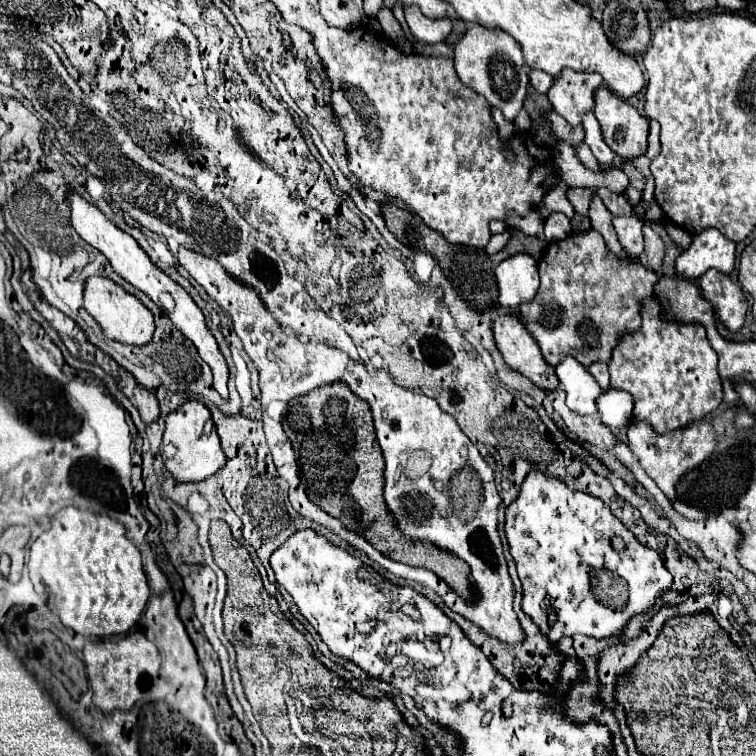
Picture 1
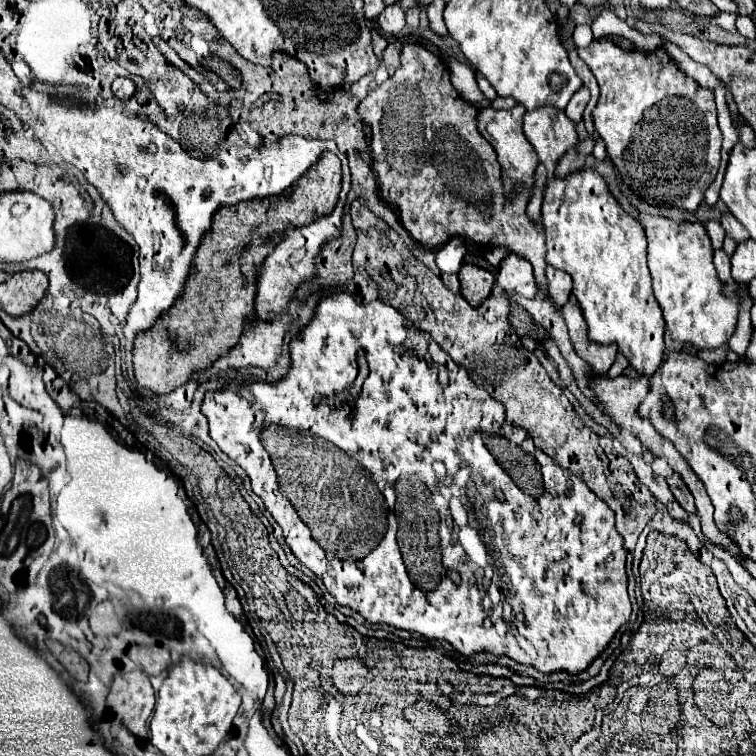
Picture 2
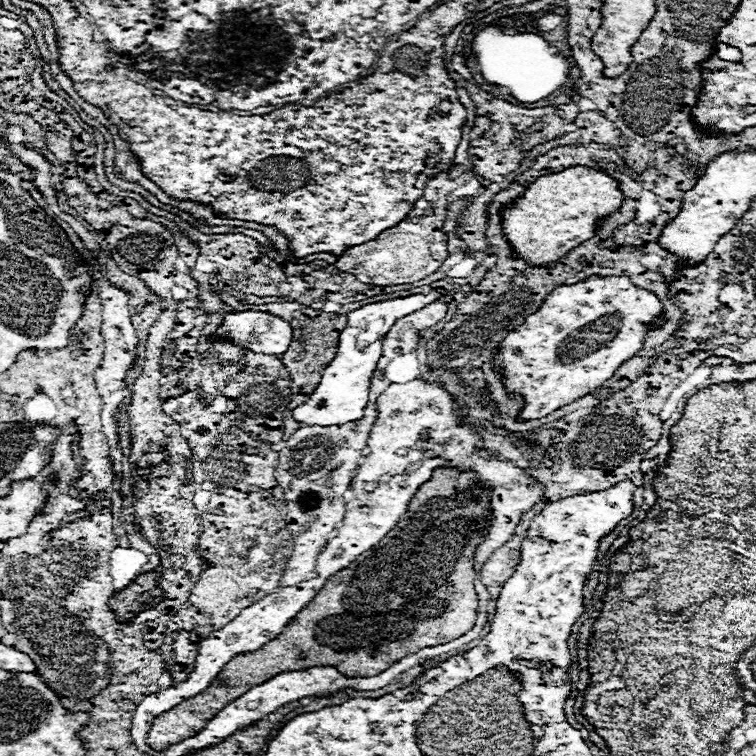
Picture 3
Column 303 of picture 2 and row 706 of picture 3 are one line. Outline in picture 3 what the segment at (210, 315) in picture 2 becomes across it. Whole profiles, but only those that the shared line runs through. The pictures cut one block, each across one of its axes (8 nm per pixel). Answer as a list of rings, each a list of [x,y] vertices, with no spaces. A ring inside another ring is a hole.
[[[456,468],[434,470],[432,480],[426,482],[426,486],[420,486],[398,526],[394,526],[394,530],[390,530],[390,534],[378,542],[378,546],[366,554],[360,554],[356,562],[334,574],[334,578],[328,578],[326,586],[316,594],[316,598],[298,612],[298,616],[282,630],[278,638],[274,638],[274,642],[268,642],[262,646],[262,650],[234,656],[234,660],[224,666],[224,670],[202,694],[188,698],[174,710],[168,710],[168,714],[160,714],[146,738],[150,748],[162,752],[172,744],[194,736],[228,702],[240,698],[250,688],[274,678],[276,674],[308,670],[314,666],[336,666],[336,670],[346,678],[366,678],[384,672],[408,654],[464,636],[476,620],[478,596],[474,592],[476,572],[472,566],[472,556],[484,534],[484,520],[488,518],[490,504],[488,498],[488,490],[476,486],[476,476],[472,472],[458,474]]]

